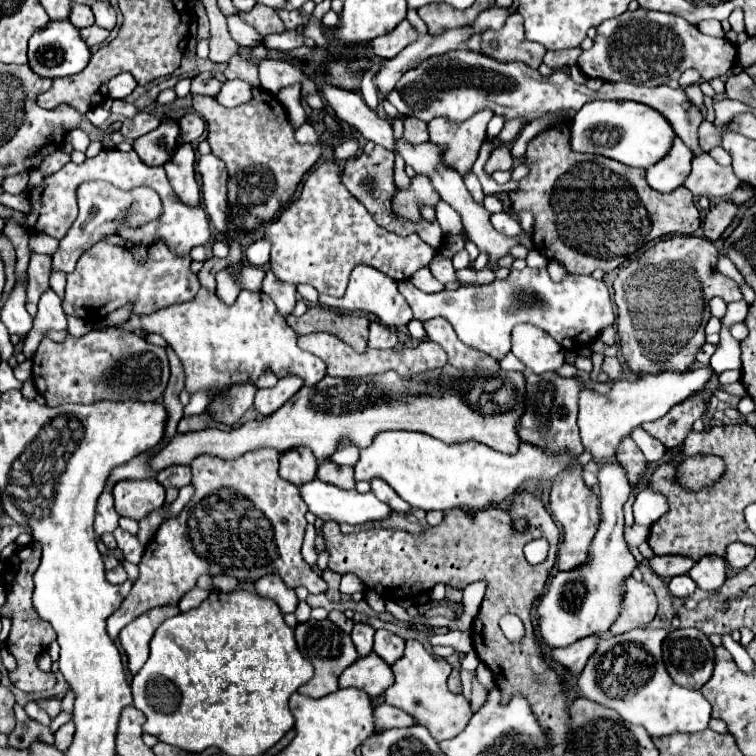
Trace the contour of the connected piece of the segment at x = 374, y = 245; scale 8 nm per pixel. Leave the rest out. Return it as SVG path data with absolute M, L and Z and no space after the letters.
M327 160L317 166L303 184L301 196L265 228L271 240L271 268L275 276L289 284L311 284L321 294L343 296L349 272L357 264L383 270L393 280L407 280L417 268L427 266L437 254L417 234L407 238L381 228L367 208L341 184L339 164Z

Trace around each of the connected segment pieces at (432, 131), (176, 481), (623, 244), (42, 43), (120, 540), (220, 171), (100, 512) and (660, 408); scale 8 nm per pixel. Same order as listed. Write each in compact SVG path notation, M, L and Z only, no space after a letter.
M481 110L463 124L451 124L443 118L431 120L427 124L429 142L443 148L441 160L447 168L457 170L461 176L467 176L467 172L471 172L473 162L479 156L479 148L485 140L485 128L491 116L491 110Z
M167 466L165 470L157 472L157 482L165 488L181 488L191 482L191 468L189 466Z
M561 120L539 132L527 144L525 164L529 164L529 176L519 182L519 190L509 194L515 214L525 210L535 218L531 232L535 250L539 250L549 260L561 262L571 274L591 274L597 268L605 272L615 270L631 252L661 236L695 234L699 228L699 210L693 202L693 194L685 186L671 194L661 194L649 188L643 168L631 168L605 156L573 152L573 148L569 148L569 126L571 122Z
M69 20L47 22L41 30L37 30L29 40L29 66L43 78L63 78L79 74L89 64L91 52L79 36L79 30Z
M117 528L113 532L113 536L117 540L117 546L125 552L125 560L129 560L133 564L139 564L139 560L143 556L143 546L139 544L139 540L133 534L129 534L129 532L121 530L121 528Z
M207 154L197 160L197 170L201 174L203 206L213 226L223 232L227 224L227 168L217 156Z
M105 490L97 500L97 516L95 516L95 534L107 534L117 528L119 514L113 508L113 496L111 490Z
M701 366L683 374L661 372L657 376L647 374L637 380L615 380L613 390L607 396L583 388L579 394L579 430L583 450L591 452L595 462L615 462L615 450L619 442L629 436L633 428L665 416L671 406L703 390L711 374L713 370L709 366Z

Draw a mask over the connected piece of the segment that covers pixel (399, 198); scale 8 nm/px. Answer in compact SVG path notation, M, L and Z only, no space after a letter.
M415 174L407 188L397 188L391 200L391 210L397 208L397 214L409 222L421 220L421 206L435 208L441 202L441 196L433 188L433 182L425 174Z

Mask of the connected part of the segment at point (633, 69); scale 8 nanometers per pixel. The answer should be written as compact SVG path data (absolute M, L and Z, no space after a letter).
M637 8L635 12L623 12L617 18L605 20L597 26L595 46L585 50L579 58L579 68L589 78L605 82L629 82L641 86L661 86L669 80L677 80L683 70L699 70L703 80L725 76L737 64L737 48L725 36L705 36L687 20Z

